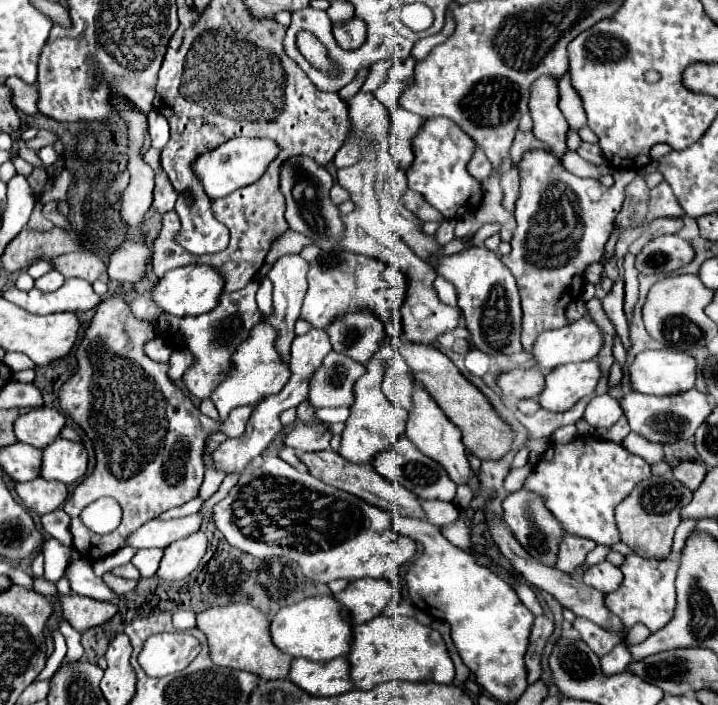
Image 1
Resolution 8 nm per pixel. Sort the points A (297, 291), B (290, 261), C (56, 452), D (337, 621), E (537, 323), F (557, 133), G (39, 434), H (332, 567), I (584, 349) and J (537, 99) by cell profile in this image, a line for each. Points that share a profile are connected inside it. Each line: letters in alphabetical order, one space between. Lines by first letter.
A B
C
D
E
F J
G
H
I

